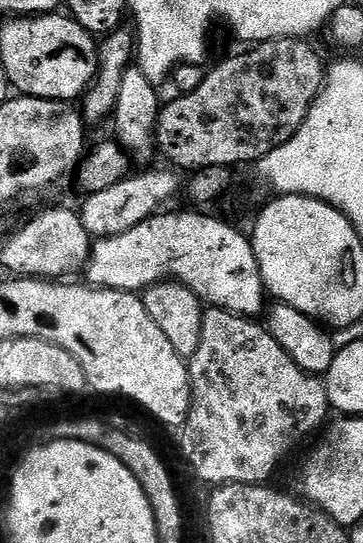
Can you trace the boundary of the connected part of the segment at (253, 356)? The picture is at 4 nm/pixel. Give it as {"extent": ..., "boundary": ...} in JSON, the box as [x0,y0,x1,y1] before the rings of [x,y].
{"extent":[180,307,331,486],"boundary":[[[206,307],[201,313],[199,350],[188,357],[187,367],[193,401],[189,417],[180,429],[181,452],[193,472],[208,486],[222,484],[268,485],[284,456],[289,456],[321,423],[330,419],[331,409],[325,381],[303,370],[275,342],[264,323],[222,308]]]}

